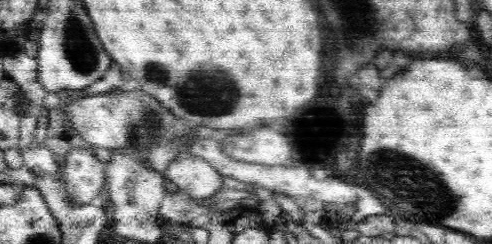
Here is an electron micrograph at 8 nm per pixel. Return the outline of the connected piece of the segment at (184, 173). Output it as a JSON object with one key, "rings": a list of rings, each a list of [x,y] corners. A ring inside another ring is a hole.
{"rings":[[[191,156],[171,161],[164,176],[196,200],[211,198],[223,187],[222,176],[216,169],[204,160],[191,159]]]}

